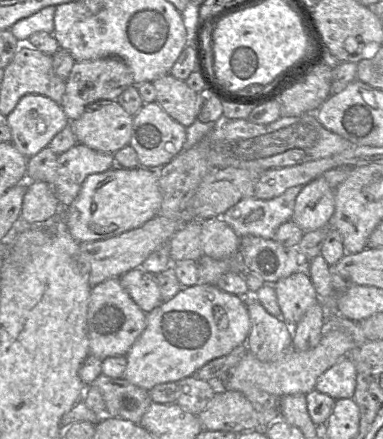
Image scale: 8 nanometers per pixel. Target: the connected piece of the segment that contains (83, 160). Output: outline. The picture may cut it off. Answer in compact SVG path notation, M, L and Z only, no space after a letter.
M82 143L58 155L52 187L61 206L67 207L74 201L87 176L118 166L113 155L96 151Z

